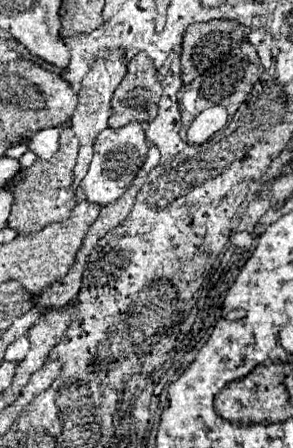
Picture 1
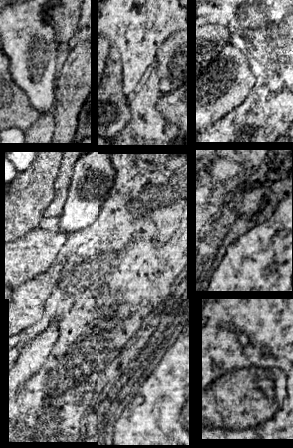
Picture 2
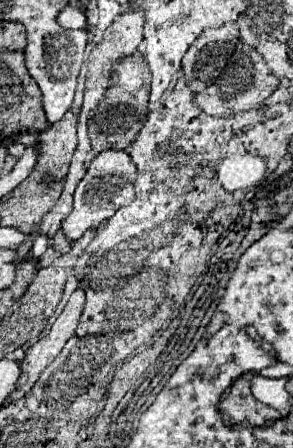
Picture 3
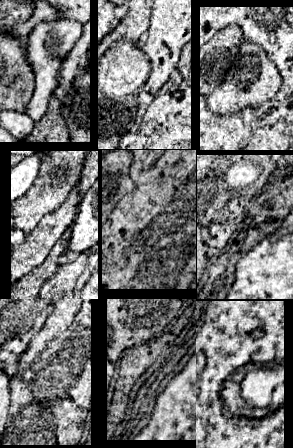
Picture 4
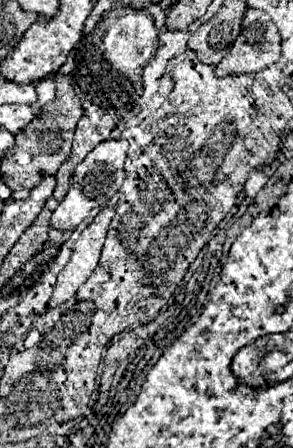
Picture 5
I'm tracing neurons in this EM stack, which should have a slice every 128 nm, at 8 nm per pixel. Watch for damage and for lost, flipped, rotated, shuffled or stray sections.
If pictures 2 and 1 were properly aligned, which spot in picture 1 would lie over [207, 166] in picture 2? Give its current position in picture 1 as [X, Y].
[230, 156]

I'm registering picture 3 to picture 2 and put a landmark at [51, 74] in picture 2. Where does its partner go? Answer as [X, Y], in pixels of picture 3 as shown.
[72, 79]

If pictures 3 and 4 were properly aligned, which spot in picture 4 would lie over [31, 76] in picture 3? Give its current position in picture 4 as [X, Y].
[23, 68]

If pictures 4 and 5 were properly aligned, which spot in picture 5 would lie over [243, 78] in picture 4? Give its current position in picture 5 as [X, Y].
[248, 52]

